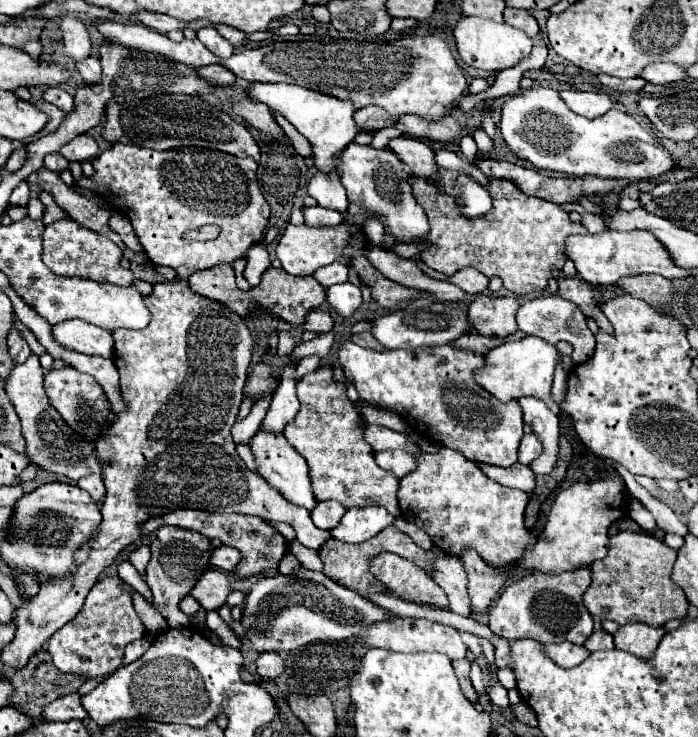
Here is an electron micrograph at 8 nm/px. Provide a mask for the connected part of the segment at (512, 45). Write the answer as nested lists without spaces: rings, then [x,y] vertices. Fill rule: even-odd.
[[[462,16],[456,26],[454,26],[454,40],[456,40],[456,48],[460,58],[480,70],[488,70],[488,72],[500,72],[504,68],[512,68],[516,66],[522,58],[526,58],[532,50],[532,40],[526,36],[526,32],[502,22],[490,22],[490,20],[482,20],[478,16]]]

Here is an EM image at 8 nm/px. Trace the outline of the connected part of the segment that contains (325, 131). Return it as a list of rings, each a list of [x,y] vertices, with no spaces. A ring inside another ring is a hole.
[[[248,84],[250,98],[256,102],[264,102],[270,106],[270,110],[278,110],[310,144],[312,144],[312,156],[314,164],[320,172],[332,172],[334,154],[344,150],[360,132],[354,122],[354,104],[350,100],[340,100],[330,94],[322,94],[316,90],[308,90],[302,86],[292,84]]]

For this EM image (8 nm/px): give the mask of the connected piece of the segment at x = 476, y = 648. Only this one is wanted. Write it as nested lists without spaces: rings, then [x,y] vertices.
[[[462,632],[461,637],[463,642],[466,644],[468,649],[475,655],[479,656],[482,653],[482,647],[480,644],[480,639],[476,635],[469,632]]]

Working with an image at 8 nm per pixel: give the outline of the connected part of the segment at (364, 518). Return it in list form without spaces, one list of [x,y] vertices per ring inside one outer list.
[[[366,506],[366,508],[350,508],[340,524],[330,532],[332,538],[360,544],[368,538],[374,538],[378,532],[394,524],[394,516],[388,514],[382,506]]]

